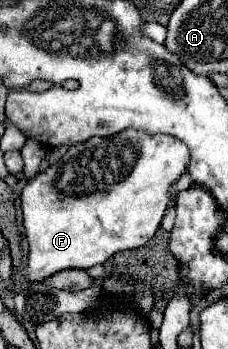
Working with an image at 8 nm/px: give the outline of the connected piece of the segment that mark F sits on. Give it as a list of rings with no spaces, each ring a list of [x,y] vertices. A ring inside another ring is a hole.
[[[121,131],[113,137],[91,137],[85,143],[77,143],[73,147],[69,147],[69,151],[61,157],[61,161],[57,165],[51,165],[47,171],[39,173],[35,179],[31,179],[23,193],[21,193],[21,209],[23,209],[23,227],[27,233],[27,243],[29,243],[29,259],[27,259],[27,267],[23,271],[23,281],[43,281],[63,269],[91,269],[95,265],[101,265],[105,261],[109,261],[117,251],[125,251],[125,249],[135,249],[145,245],[157,231],[165,209],[171,205],[169,199],[169,187],[171,183],[175,183],[187,167],[189,161],[189,149],[179,143],[179,139],[171,137],[171,135],[147,135],[143,131]]]

